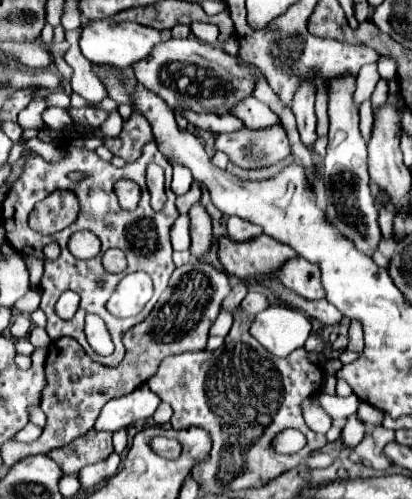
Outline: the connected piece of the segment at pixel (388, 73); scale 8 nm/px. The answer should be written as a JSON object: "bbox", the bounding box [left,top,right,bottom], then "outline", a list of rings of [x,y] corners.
{"bbox":[378,57,396,83],"outline":[[[382,57],[380,63],[378,63],[378,73],[384,81],[390,83],[396,77],[396,63],[390,57]]]}

